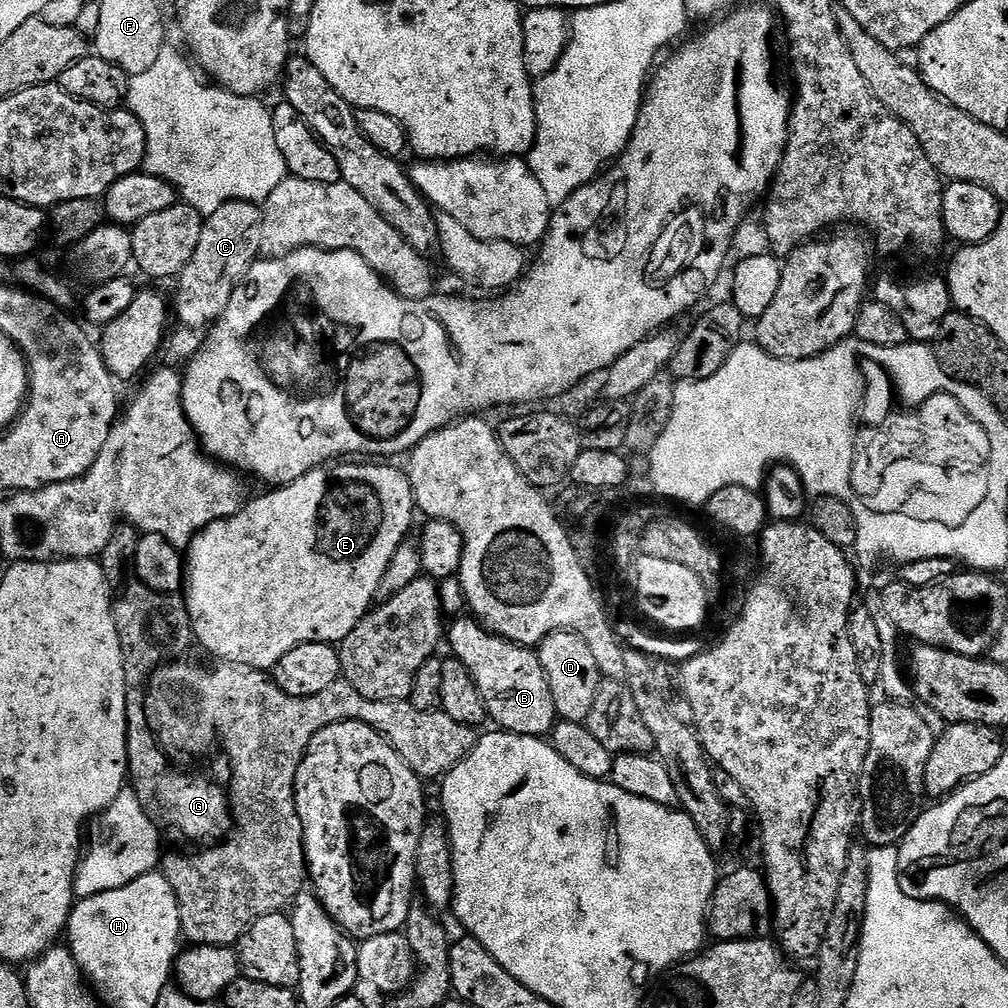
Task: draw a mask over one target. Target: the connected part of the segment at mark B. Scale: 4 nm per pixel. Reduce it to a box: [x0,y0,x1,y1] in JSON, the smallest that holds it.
[446,618,558,738]

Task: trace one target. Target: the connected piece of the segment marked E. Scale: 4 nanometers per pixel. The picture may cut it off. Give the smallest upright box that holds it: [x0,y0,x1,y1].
[186,462,418,670]

